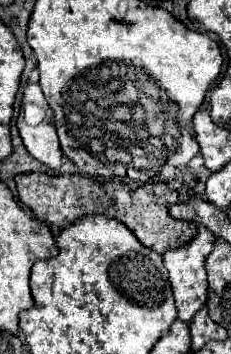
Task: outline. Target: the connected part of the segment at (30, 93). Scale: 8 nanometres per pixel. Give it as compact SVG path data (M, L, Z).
M32 82L26 84L26 88L24 88L24 100L34 102L40 108L44 108L46 112L50 112L50 106L48 106L48 102L46 102L46 98L44 98L44 94L42 94L42 90L40 90L38 84L32 84Z

